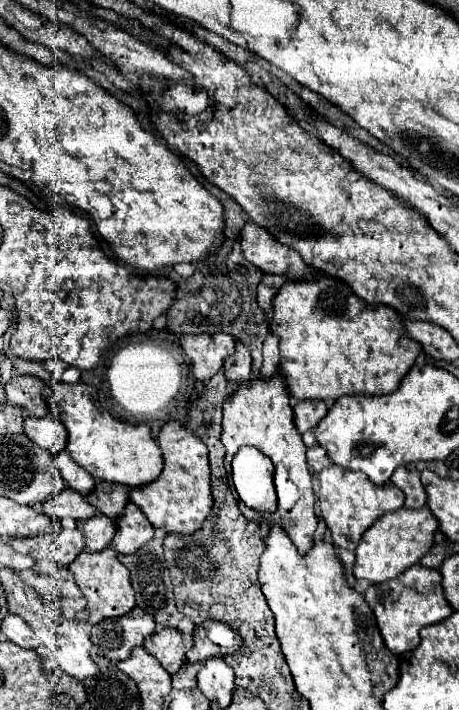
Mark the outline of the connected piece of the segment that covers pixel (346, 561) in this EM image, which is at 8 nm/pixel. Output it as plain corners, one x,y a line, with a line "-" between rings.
338,548
338,556
340,556
342,564
344,564
344,570
346,570
346,578
348,578
350,586
354,586
356,578
354,578
354,572
352,572
352,568
354,568
354,560
356,560
356,554
354,554
354,552
348,552
348,550
342,550
342,548

